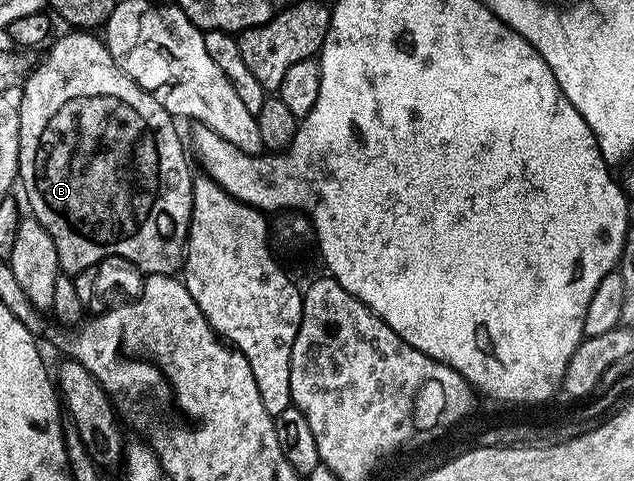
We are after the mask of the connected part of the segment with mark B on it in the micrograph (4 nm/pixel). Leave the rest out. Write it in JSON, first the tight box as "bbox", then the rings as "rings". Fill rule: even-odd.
{"bbox":[18,30,194,274],"rings":[[[70,30],[67,36],[45,49],[46,57],[33,65],[32,71],[20,89],[18,113],[20,114],[20,158],[18,159],[18,178],[20,188],[26,191],[26,200],[30,203],[33,219],[39,220],[56,242],[58,267],[63,273],[76,274],[96,262],[109,256],[119,256],[133,264],[142,274],[174,274],[183,267],[186,255],[186,235],[190,229],[190,211],[194,197],[194,176],[190,164],[186,161],[186,152],[182,149],[182,140],[178,137],[175,117],[152,92],[146,92],[132,78],[120,70],[105,43],[98,40],[93,31]]]}

